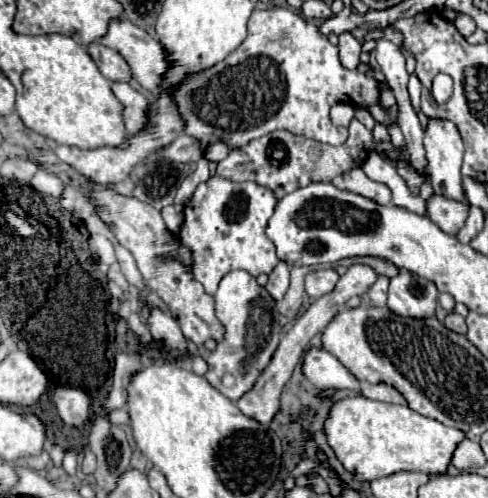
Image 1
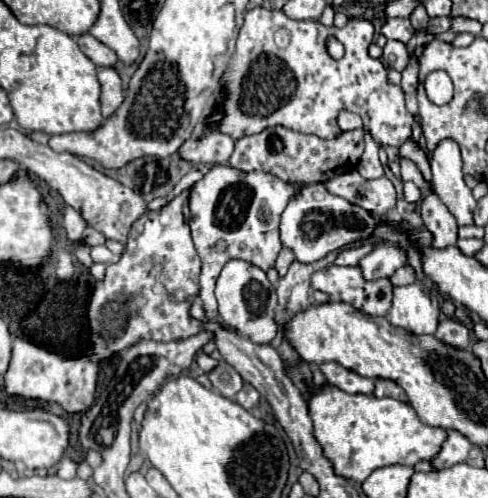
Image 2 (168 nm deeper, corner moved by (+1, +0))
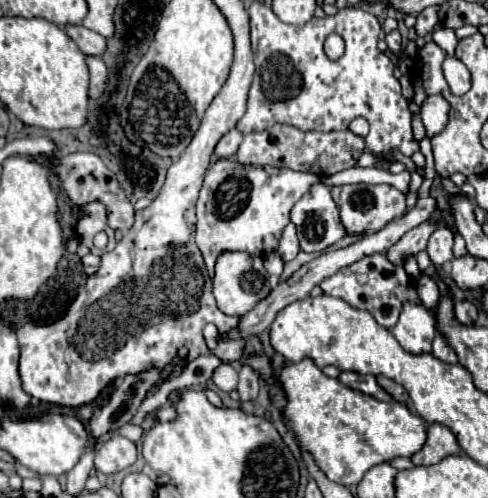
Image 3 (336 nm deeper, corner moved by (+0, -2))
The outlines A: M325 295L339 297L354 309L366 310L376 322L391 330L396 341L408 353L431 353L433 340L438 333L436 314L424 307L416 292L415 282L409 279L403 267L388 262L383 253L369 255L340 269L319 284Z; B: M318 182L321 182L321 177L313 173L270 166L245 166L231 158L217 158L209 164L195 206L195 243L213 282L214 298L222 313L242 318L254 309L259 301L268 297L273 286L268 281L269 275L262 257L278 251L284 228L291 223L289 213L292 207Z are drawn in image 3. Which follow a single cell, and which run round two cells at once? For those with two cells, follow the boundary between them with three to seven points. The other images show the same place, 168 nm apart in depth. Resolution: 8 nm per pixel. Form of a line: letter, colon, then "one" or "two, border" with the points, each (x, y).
A: two, border (420, 302), (414, 303), (406, 300), (401, 305), (399, 315), (391, 329)
B: two, border (261, 257), (242, 250), (226, 251), (215, 261), (212, 278)

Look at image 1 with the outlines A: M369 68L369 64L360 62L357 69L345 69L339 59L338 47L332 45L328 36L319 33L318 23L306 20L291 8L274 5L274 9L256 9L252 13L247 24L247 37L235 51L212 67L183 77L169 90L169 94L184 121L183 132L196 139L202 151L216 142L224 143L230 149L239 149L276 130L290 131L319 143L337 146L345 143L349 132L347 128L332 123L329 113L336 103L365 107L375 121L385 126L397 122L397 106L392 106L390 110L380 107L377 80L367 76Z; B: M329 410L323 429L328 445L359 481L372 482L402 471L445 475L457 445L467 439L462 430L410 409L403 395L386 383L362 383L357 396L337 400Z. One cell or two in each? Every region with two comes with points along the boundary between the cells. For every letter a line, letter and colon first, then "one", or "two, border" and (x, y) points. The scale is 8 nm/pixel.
A: one
B: two, border (359, 393), (374, 400), (406, 404)

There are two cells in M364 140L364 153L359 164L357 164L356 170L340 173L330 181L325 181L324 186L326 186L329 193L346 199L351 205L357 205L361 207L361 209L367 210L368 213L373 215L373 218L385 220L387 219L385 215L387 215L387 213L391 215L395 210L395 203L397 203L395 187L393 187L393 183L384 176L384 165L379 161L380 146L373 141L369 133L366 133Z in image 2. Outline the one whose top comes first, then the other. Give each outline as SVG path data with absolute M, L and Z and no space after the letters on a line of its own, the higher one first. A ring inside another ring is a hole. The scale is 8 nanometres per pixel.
M366 133L364 140L364 153L359 161L359 164L357 164L356 170L367 180L379 179L379 177L384 176L384 165L382 165L381 161L379 161L380 146L373 141L369 133Z
M354 170L338 174L330 181L325 181L324 186L329 193L367 210L379 220L387 219L387 213L393 214L397 203L395 187L385 176L367 180Z

